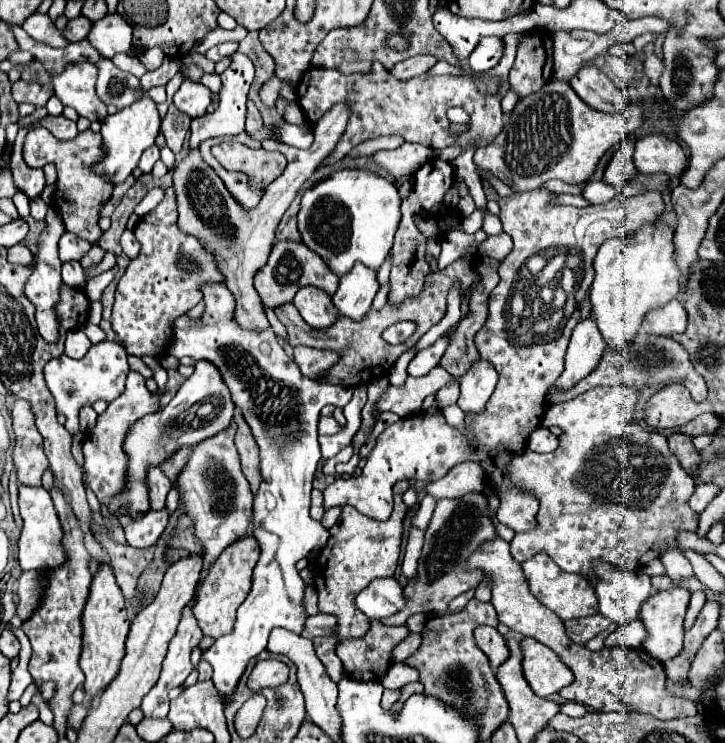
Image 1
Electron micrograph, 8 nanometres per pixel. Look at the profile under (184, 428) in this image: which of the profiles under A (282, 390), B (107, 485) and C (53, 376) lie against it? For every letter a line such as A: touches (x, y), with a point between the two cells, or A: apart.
A: touches (223, 379)
B: touches (128, 456)
C: apart

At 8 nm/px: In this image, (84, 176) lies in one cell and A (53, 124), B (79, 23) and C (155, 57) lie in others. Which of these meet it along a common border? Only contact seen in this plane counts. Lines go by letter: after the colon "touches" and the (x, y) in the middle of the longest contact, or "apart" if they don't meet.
A: touches (53, 134)
B: apart
C: apart

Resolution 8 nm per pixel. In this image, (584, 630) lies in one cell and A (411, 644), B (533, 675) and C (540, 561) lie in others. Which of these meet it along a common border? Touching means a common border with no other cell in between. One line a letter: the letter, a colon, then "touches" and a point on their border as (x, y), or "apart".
A: apart
B: apart
C: touches (581, 617)

